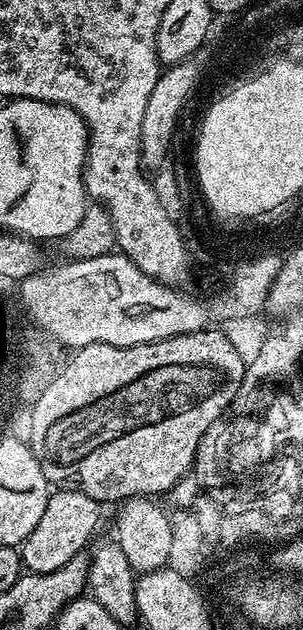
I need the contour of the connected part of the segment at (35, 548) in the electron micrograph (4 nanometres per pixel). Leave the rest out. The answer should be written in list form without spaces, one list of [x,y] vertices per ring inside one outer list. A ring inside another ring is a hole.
[[[65,490],[51,491],[48,506],[44,506],[40,523],[20,546],[23,569],[27,573],[48,574],[52,570],[60,570],[64,562],[79,555],[98,524],[98,508],[100,508],[99,501],[88,498],[88,494]]]

